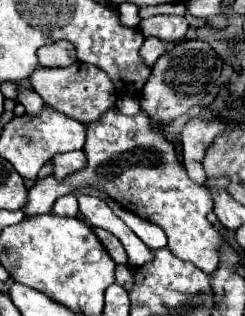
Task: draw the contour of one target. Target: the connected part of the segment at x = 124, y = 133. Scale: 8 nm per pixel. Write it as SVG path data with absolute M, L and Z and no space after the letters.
M109 109L99 121L87 127L87 143L83 151L89 161L81 173L63 181L55 181L55 177L49 175L29 189L29 201L23 207L27 217L49 213L55 199L75 189L103 189L125 209L159 225L167 233L169 251L175 253L175 257L191 261L205 273L213 273L219 267L219 249L227 241L205 219L213 209L213 197L207 187L199 187L187 177L183 165L177 161L173 143L161 135L161 125L155 125L155 121L147 119L143 113L127 117L117 109Z

